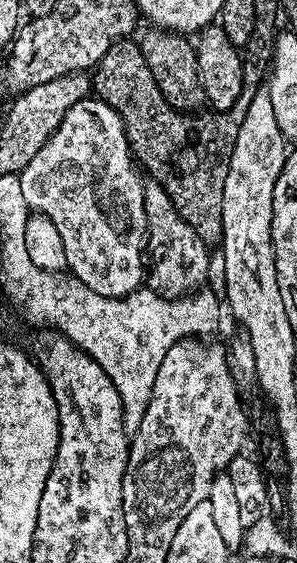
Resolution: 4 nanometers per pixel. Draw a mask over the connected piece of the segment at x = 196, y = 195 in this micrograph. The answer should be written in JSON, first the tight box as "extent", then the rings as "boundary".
{"extent":[91,39,253,247],"boundary":[[[125,39],[115,41],[102,55],[102,59],[91,74],[94,93],[99,100],[111,107],[122,119],[124,130],[128,136],[129,150],[134,154],[135,160],[145,170],[149,169],[151,180],[159,183],[170,195],[178,215],[190,223],[194,229],[194,235],[202,239],[209,247],[219,246],[224,240],[224,228],[222,227],[222,191],[226,187],[226,171],[230,167],[230,155],[234,151],[234,143],[238,143],[238,127],[242,127],[242,119],[246,115],[246,107],[250,107],[253,90],[245,87],[238,103],[234,107],[223,111],[200,111],[195,115],[178,110],[167,101],[159,91],[154,76],[150,73],[150,67],[146,65],[146,59],[135,40]]]}

